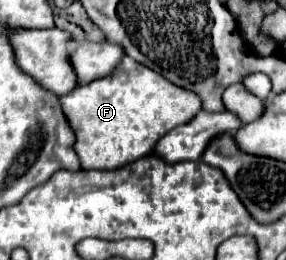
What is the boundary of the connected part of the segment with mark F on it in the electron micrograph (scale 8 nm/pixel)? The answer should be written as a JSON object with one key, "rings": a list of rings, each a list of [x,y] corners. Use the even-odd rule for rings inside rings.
{"rings":[[[124,56],[120,64],[108,76],[88,82],[84,86],[76,86],[68,94],[58,96],[58,102],[76,136],[74,150],[84,170],[116,170],[116,168],[122,168],[124,164],[138,160],[152,152],[160,136],[192,120],[196,112],[200,112],[200,98],[196,94],[184,88],[176,88],[174,84],[168,84],[160,74],[152,72],[150,68],[144,68],[142,64],[136,64],[128,56]]]}

